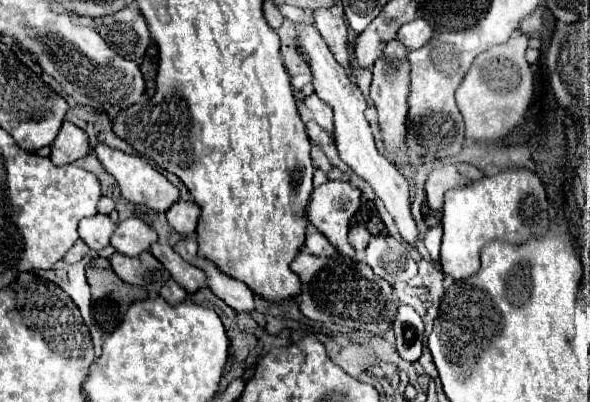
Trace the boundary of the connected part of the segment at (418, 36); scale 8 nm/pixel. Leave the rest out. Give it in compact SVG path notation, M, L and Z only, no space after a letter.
M416 17L410 23L404 23L398 31L398 41L402 41L410 51L424 47L430 41L430 37L432 37L432 27L422 17Z

